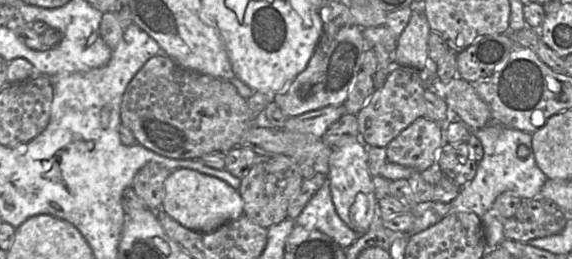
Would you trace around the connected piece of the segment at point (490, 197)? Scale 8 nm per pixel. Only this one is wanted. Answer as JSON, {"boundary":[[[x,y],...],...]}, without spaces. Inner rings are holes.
{"boundary":[[[490,122],[486,127],[471,130],[483,147],[483,159],[478,163],[477,172],[473,180],[462,187],[458,196],[449,203],[428,202],[418,204],[419,211],[428,209],[436,212],[443,218],[456,212],[473,212],[478,217],[492,211],[496,198],[503,193],[510,193],[522,200],[539,198],[540,191],[547,181],[546,175],[538,168],[532,152],[532,135],[517,129],[508,128],[501,124]],[[520,145],[528,148],[528,156],[519,158],[517,149]]]}

